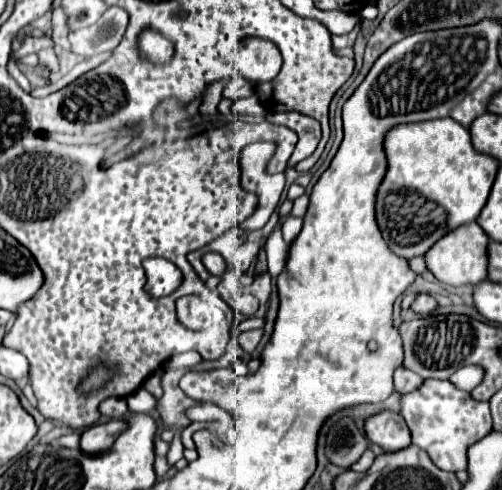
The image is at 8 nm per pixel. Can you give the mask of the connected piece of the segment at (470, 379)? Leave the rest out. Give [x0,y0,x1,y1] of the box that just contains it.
[450,366,482,392]

